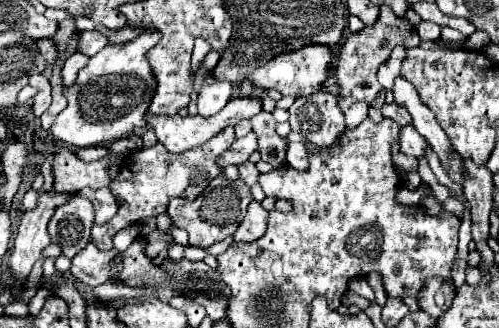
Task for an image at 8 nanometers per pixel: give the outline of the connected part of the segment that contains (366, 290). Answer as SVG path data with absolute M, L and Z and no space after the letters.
M362 277L352 279L352 281L350 281L350 289L352 289L354 293L358 293L358 295L366 297L368 301L374 301L374 291L372 291L372 289L370 289L370 285L366 283L366 279L362 279Z

